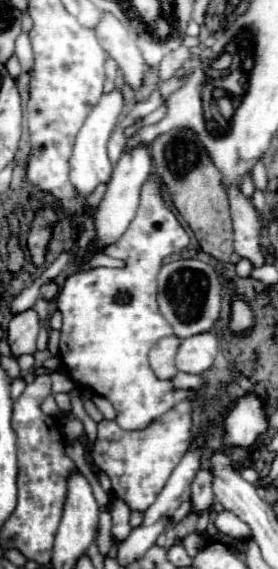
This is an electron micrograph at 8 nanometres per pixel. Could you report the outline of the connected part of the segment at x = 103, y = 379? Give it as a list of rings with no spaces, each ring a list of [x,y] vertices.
[[[151,176],[141,190],[141,204],[127,234],[119,242],[103,248],[105,254],[125,260],[127,266],[81,269],[81,272],[65,280],[57,296],[57,308],[63,314],[59,356],[67,372],[71,374],[77,386],[93,388],[95,394],[105,396],[117,410],[115,422],[125,430],[143,430],[153,420],[157,420],[163,412],[167,412],[171,406],[175,406],[185,398],[191,398],[195,392],[195,390],[173,390],[171,380],[159,380],[147,362],[147,354],[151,346],[157,340],[173,334],[173,328],[169,326],[169,322],[165,320],[165,316],[159,312],[157,306],[157,274],[161,268],[161,260],[173,252],[183,250],[187,244],[189,244],[189,234],[183,230],[183,226],[177,222],[177,216],[171,214],[171,210],[163,202],[159,194],[157,178]]]

